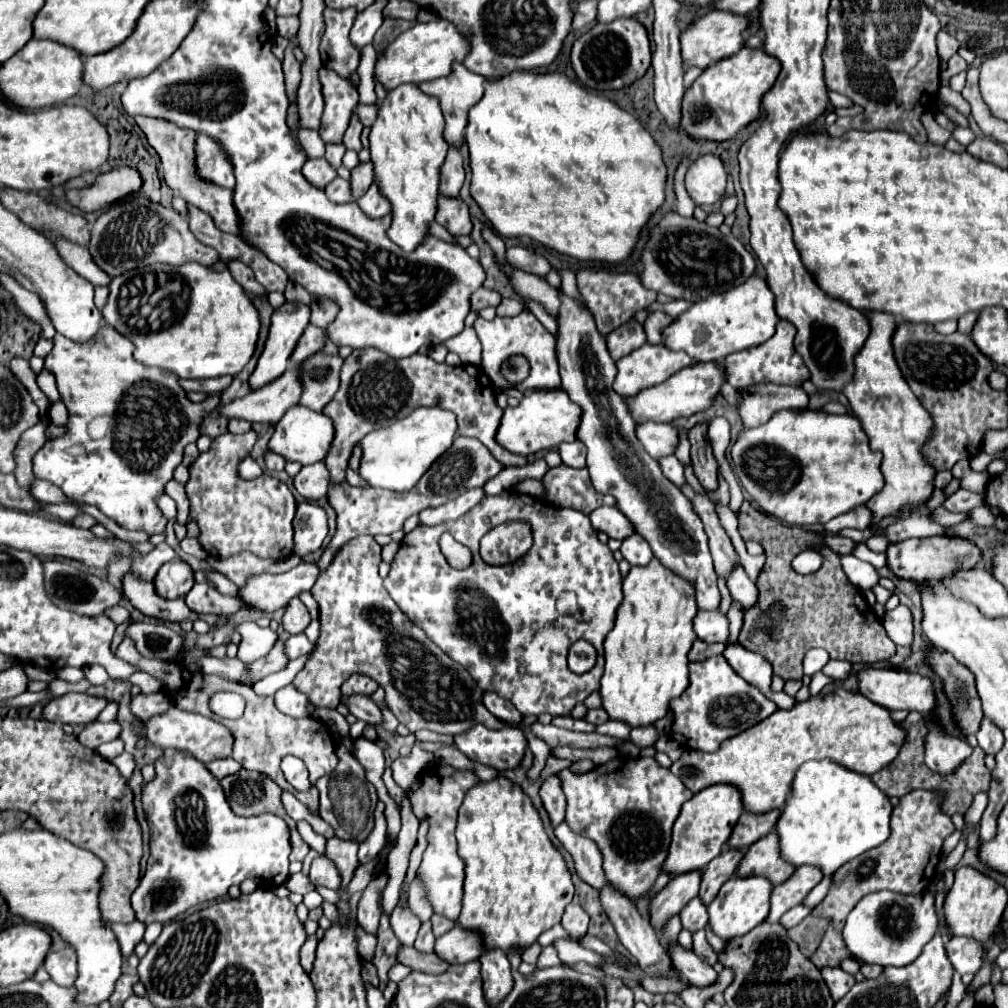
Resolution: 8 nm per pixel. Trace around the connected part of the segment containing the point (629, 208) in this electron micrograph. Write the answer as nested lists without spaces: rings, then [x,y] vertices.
[[[512,72],[504,78],[486,78],[484,96],[478,104],[474,104],[468,112],[466,126],[466,144],[470,150],[470,168],[472,168],[472,184],[470,194],[490,220],[492,228],[500,236],[528,236],[560,254],[578,258],[578,260],[598,260],[598,262],[620,262],[628,258],[632,252],[642,226],[650,220],[650,214],[662,206],[664,202],[664,184],[666,184],[666,166],[662,162],[662,154],[652,136],[642,128],[642,124],[622,108],[618,108],[612,100],[604,96],[590,94],[582,84],[570,80],[566,74],[536,74],[536,72]]]

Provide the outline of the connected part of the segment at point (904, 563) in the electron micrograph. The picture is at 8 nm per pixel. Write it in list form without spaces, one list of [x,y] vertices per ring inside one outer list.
[[[936,536],[936,540],[904,540],[890,544],[886,550],[886,566],[902,580],[928,580],[928,576],[944,576],[944,572],[952,572],[952,568],[970,570],[980,560],[980,548],[960,536],[956,536],[956,540],[944,540],[944,536]]]

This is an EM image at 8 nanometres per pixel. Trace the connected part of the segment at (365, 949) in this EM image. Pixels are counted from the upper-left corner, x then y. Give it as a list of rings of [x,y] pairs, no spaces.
[[[360,928],[360,956],[364,956],[366,962],[374,960],[374,950],[376,950],[376,936],[368,936]]]

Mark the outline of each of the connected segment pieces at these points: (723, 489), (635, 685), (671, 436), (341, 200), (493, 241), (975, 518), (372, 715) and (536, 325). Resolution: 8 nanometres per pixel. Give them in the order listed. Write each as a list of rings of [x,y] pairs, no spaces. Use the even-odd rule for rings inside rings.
[[[718,468],[718,490],[714,492],[711,496],[710,499],[712,500],[713,503],[721,503],[723,505],[728,505],[730,501],[730,491],[729,491],[729,485],[722,478],[720,475],[720,469]]]
[[[658,560],[644,568],[630,568],[630,574],[624,578],[624,600],[618,608],[616,624],[604,640],[604,674],[600,682],[602,708],[608,712],[610,720],[626,722],[630,728],[650,726],[656,720],[664,718],[670,710],[670,700],[680,698],[688,688],[688,650],[696,640],[692,630],[692,618],[696,616],[696,598],[692,584],[686,584],[684,578],[676,576],[672,570],[664,568]]]
[[[656,422],[636,424],[636,438],[644,446],[644,450],[656,460],[660,456],[674,454],[678,446],[678,436],[672,424],[656,424]]]
[[[340,176],[334,178],[328,186],[326,186],[326,196],[336,202],[336,204],[346,204],[346,202],[352,202],[352,194],[350,194],[350,182],[348,180],[342,180]]]
[[[485,226],[482,231],[482,236],[488,242],[500,263],[505,262],[506,247],[501,237],[493,231],[491,227]]]
[[[980,506],[980,508],[976,508],[974,512],[972,512],[972,516],[970,516],[970,520],[972,522],[976,522],[978,526],[992,526],[994,522],[996,522],[996,518],[984,508],[984,506]]]
[[[352,696],[352,700],[344,700],[344,704],[348,704],[350,714],[354,714],[358,720],[364,720],[368,724],[380,726],[382,724],[382,710],[372,702],[372,698],[368,696]]]
[[[522,310],[518,316],[496,316],[494,320],[478,318],[474,322],[474,330],[482,342],[482,364],[480,368],[486,370],[486,374],[492,378],[494,386],[498,390],[508,390],[508,380],[500,374],[502,364],[508,360],[508,356],[522,354],[530,364],[530,374],[526,380],[512,384],[510,388],[518,388],[522,392],[530,388],[548,388],[548,386],[560,386],[560,374],[556,364],[556,350],[554,350],[554,336],[536,320],[536,316],[528,310]]]

